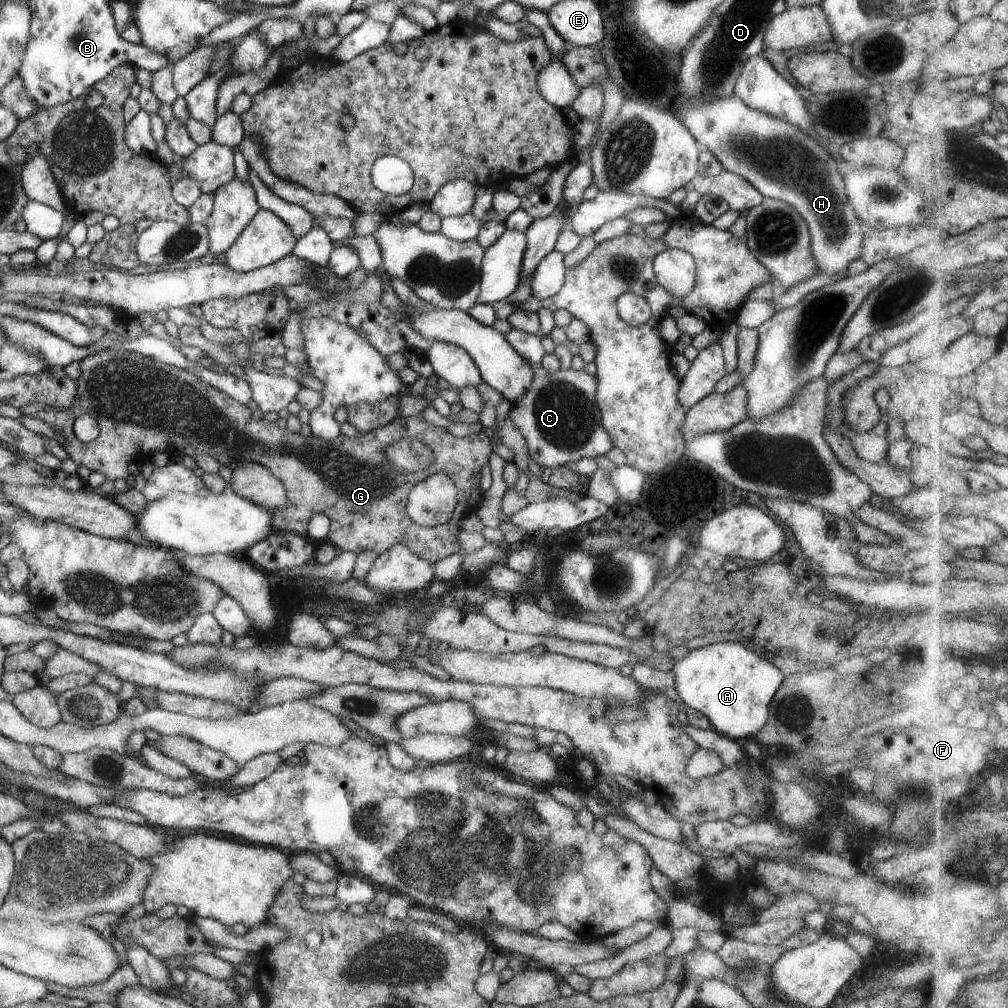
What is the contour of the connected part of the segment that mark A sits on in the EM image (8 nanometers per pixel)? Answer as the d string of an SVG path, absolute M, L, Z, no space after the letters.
M726 641L689 650L672 663L673 688L685 704L707 717L712 729L738 743L752 739L767 720L767 706L785 675L741 643Z

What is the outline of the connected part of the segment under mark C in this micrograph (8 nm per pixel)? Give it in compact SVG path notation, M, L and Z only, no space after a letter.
M540 364L531 365L533 380L525 394L510 402L506 414L521 432L533 462L543 468L557 468L579 458L595 458L611 450L611 440L601 428L595 393L597 378L572 369L547 372Z

